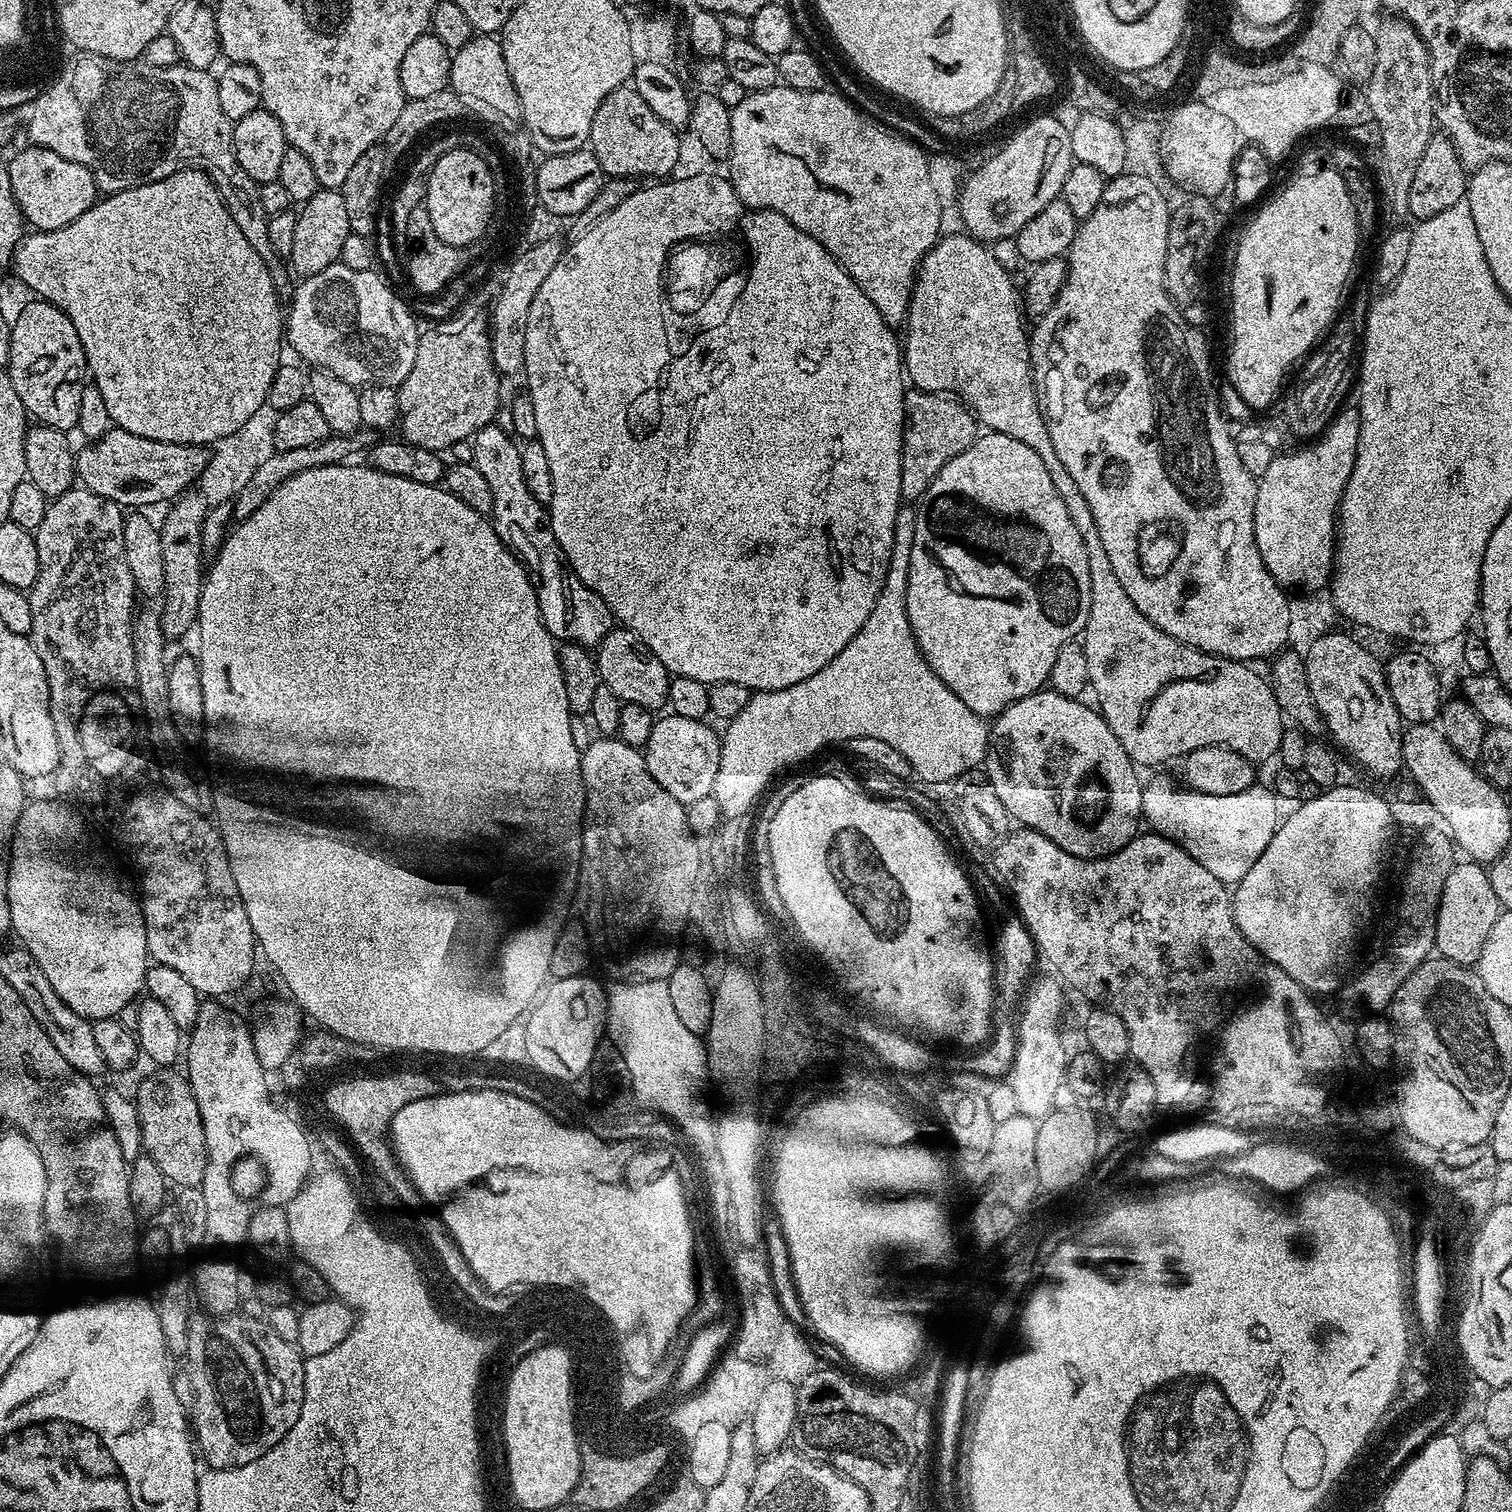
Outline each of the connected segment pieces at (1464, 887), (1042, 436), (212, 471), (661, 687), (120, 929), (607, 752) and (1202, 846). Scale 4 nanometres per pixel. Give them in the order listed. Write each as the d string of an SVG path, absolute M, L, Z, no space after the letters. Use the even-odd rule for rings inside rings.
M1475 862L1463 863L1453 863L1450 874L1446 874L1446 886L1442 886L1440 905L1436 911L1435 951L1450 962L1472 966L1482 954L1482 945L1486 943L1502 909L1490 886L1489 869Z
M967 234L959 235L941 235L936 245L924 255L916 272L904 336L902 332L904 370L913 389L951 394L967 405L987 431L1001 432L1010 438L1018 438L1018 442L1026 442L1026 446L1046 462L1050 482L1054 482L1058 498L1062 498L1066 505L1070 522L1074 522L1078 534L1082 534L1086 558L1090 562L1090 614L1082 633L1082 643L1090 692L1096 695L1095 703L1106 726L1114 730L1114 738L1122 742L1122 750L1126 750L1133 764L1141 769L1164 764L1167 760L1179 761L1202 746L1226 746L1253 762L1272 760L1286 733L1286 720L1269 681L1264 676L1260 677L1252 669L1255 667L1247 663L1211 656L1209 652L1200 652L1170 638L1170 634L1158 630L1154 622L1147 620L1142 610L1130 602L1126 590L1122 590L1122 582L1118 582L1118 574L1114 574L1114 566L1110 566L1102 538L1098 538L1094 514L1090 514L1090 502L1082 498L1082 490L1078 490L1074 478L1070 478L1066 466L1062 466L1054 450L1054 442L1050 442L1050 430L1046 430L1036 397L1036 383L1032 381L1032 359L1028 349L1030 336L1026 328L1024 332L1025 317L1017 285L1016 288L1012 285L1013 273L999 264L987 243Z
M265 402L250 416L249 421L241 429L214 443L207 468L198 481L199 493L209 505L232 502L238 491L246 486L251 475L265 469L271 463L276 453L274 429L279 417L280 413ZM267 463L268 465L266 465Z
M614 626L594 652L596 668L603 687L614 690L620 701L634 706L646 706L653 710L662 709L668 702L670 674L654 658L654 654L626 627Z
M60 800L31 801L25 803L22 818L18 818L16 837L12 843L12 865L8 875L8 893L10 894L10 918L12 919L12 932L17 936L19 943L30 954L34 954L34 962L42 966L42 974L54 986L54 994L74 1010L74 1014L85 1016L87 1020L110 1020L119 1017L122 1006L133 1003L144 992L144 979L150 967L150 957L146 946L146 926L144 925L144 910L141 901L124 889L124 884L112 873L110 865L104 861L102 853L96 849L94 841L88 837L84 824L67 808L67 803Z
M596 738L589 748L585 747L580 754L580 769L582 770L582 782L584 783L584 830L581 832L582 846L580 847L580 862L578 865L578 900L584 903L583 927L602 955L608 959L612 968L621 972L621 977L635 978L637 980L667 980L668 976L681 963L682 948L679 943L668 944L672 939L679 937L689 927L689 905L693 891L700 881L701 875L701 841L690 830L690 822L685 805L678 802L671 794L666 794L658 782L650 774L650 770L644 761L641 749L622 742L619 738Z
M1156 780L1152 785L1147 785L1142 794L1142 816L1153 833L1165 836L1167 840L1173 840L1176 844L1181 844L1183 848L1190 854L1190 858L1194 858L1198 862L1202 862L1202 866L1206 866L1206 870L1210 870L1210 874L1214 874L1214 878L1221 880L1225 886L1235 886L1242 878L1246 878L1246 874L1250 870L1250 866L1254 866L1254 862L1258 862L1258 857L1262 855L1262 850L1266 850L1266 846L1270 846L1270 838L1274 838L1276 826L1278 823L1278 815L1276 816L1276 804L1278 805L1278 797L1275 791L1268 792L1261 786L1253 786L1250 790L1242 790L1242 794L1202 794L1201 792L1193 792L1187 787L1179 786L1175 788L1172 784L1167 784L1164 780Z

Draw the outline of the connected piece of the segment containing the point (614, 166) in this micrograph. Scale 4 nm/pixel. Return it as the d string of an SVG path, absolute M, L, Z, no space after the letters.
M625 86L606 94L598 114L594 114L594 126L590 137L590 150L598 158L605 177L668 178L678 159L680 136L642 98L636 89Z

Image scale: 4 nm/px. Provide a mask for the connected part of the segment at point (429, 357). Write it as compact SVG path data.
M464 332L462 336L436 336L430 334L422 338L423 344L414 354L414 366L410 374L398 385L396 397L400 407L398 432L404 443L425 448L431 452L443 453L456 442L471 441L478 430L497 419L496 411L500 408L501 373L497 372L492 357L492 333Z

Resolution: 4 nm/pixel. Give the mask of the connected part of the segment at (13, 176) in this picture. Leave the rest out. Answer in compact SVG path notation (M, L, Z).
M27 147L13 160L7 161L10 186L14 190L14 198L25 221L33 229L49 232L58 230L74 222L74 218L86 214L86 210L90 210L98 199L98 189L92 172L86 170L86 166L78 166L78 162L64 160L58 154L54 154L54 150Z

